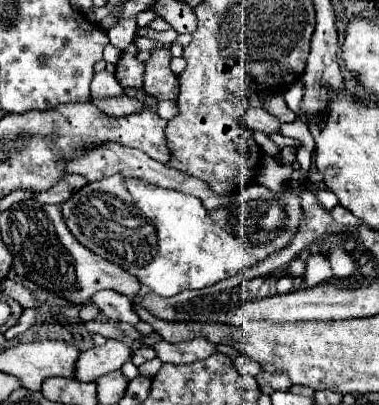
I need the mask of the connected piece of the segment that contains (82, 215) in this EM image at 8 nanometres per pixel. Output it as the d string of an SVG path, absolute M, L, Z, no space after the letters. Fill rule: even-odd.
M120 173L92 181L76 195L80 195L80 199L72 197L60 205L66 225L74 237L96 255L132 273L142 285L162 297L172 297L186 289L204 289L216 281L238 275L242 269L256 265L272 251L286 247L302 223L300 205L298 211L296 205L282 205L286 225L266 229L264 201L274 201L278 197L262 185L248 185L230 201L232 205L216 211L206 211L198 197L148 185L148 181L120 177ZM124 195L138 209L126 205Z

